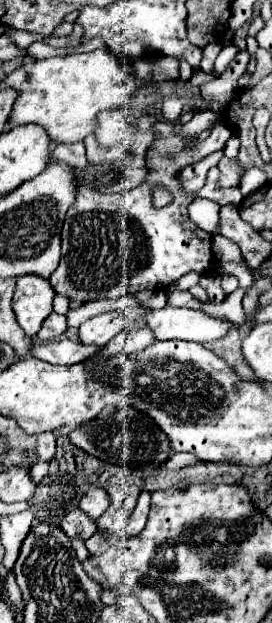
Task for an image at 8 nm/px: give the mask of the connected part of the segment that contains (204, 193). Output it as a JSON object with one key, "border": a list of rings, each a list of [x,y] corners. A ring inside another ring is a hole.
{"border":[[[216,125],[212,129],[212,133],[204,139],[192,139],[190,141],[190,149],[182,147],[180,155],[176,155],[178,149],[172,149],[170,153],[164,153],[164,157],[156,157],[156,149],[162,147],[164,139],[158,139],[152,145],[152,151],[148,151],[148,181],[144,183],[144,193],[118,193],[118,195],[96,195],[96,191],[92,187],[80,187],[76,193],[76,199],[72,203],[72,207],[66,213],[66,221],[64,221],[64,229],[62,229],[62,259],[58,269],[52,273],[50,283],[54,287],[56,293],[68,297],[68,299],[78,299],[82,303],[86,301],[96,301],[96,299],[116,299],[116,297],[124,297],[142,289],[166,289],[168,285],[172,285],[174,281],[178,281],[182,275],[196,271],[200,275],[208,275],[214,271],[214,251],[212,251],[212,235],[202,231],[200,227],[196,227],[190,217],[188,217],[188,205],[196,199],[196,197],[207,197],[216,201],[218,205],[226,205],[236,201],[236,205],[240,205],[242,201],[242,193],[238,187],[232,189],[220,189],[216,185],[218,181],[217,167],[212,167],[208,171],[208,186],[204,186],[199,193],[192,195],[186,193],[182,183],[180,183],[180,173],[184,167],[198,163],[200,159],[204,159],[212,152],[219,151],[224,147],[226,139],[232,135],[232,131],[226,125]],[[154,185],[166,185],[170,189],[170,193],[174,195],[174,201],[164,207],[164,209],[154,209],[152,207],[152,187]]]}

